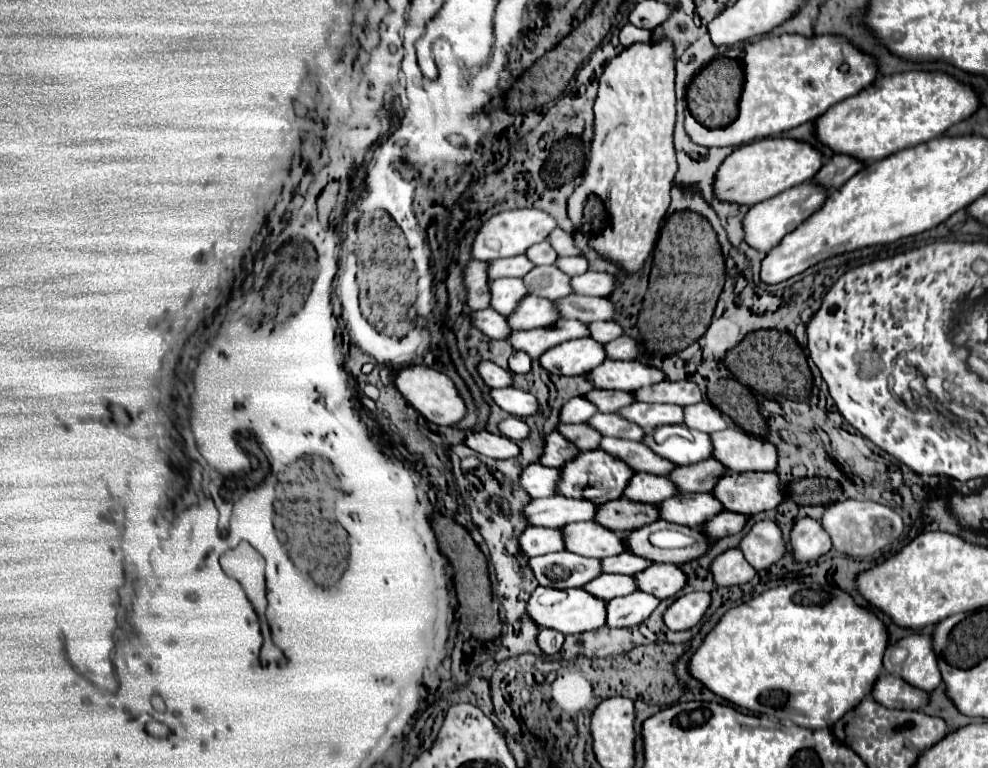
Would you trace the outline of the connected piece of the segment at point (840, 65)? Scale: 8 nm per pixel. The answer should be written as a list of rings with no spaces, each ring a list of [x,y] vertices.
[[[794,33],[782,37],[760,37],[744,47],[744,91],[740,99],[738,119],[732,123],[732,131],[714,131],[702,127],[690,113],[686,113],[686,133],[690,139],[704,147],[742,145],[756,137],[780,135],[792,127],[812,121],[826,113],[834,103],[848,99],[878,77],[880,67],[876,57],[854,47],[840,35],[812,35],[798,37]]]

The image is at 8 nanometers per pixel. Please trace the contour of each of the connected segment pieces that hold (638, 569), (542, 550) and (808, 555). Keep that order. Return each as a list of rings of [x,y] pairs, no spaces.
[[[620,553],[614,557],[602,559],[602,571],[604,573],[620,573],[620,575],[636,575],[642,573],[642,569],[648,569],[652,565],[650,559],[634,557],[632,553]]]
[[[528,527],[520,537],[520,547],[528,557],[562,551],[564,549],[564,533],[560,533],[560,529]]]
[[[804,517],[794,525],[790,535],[790,545],[798,561],[818,559],[820,555],[832,549],[830,535],[822,529],[822,523],[812,517]]]

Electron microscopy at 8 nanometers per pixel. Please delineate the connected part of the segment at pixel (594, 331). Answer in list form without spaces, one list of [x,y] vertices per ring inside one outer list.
[[[596,321],[590,323],[588,327],[590,327],[590,337],[600,343],[610,343],[624,335],[624,329],[616,321]]]

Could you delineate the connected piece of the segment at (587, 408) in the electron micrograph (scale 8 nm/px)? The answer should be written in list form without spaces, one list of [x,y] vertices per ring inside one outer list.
[[[574,397],[570,399],[560,413],[562,423],[586,423],[598,409],[592,405],[592,401],[586,401],[586,397]]]

